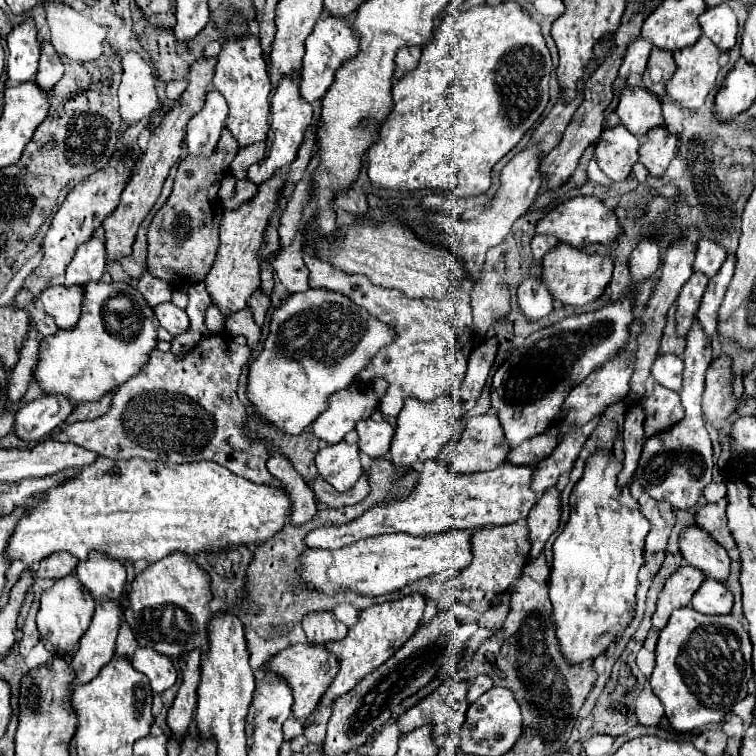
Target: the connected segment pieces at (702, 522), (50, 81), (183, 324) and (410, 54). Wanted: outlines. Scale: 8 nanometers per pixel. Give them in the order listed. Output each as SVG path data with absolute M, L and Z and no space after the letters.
M719 500L715 504L705 504L699 506L695 512L695 522L697 526L701 526L703 530L709 530L709 534L713 534L713 538L725 548L731 550L735 548L735 540L727 528L727 516L725 516L725 506L727 500Z
M43 44L43 48L41 48L41 62L39 62L39 70L37 70L37 76L35 76L37 86L43 92L47 92L47 90L51 92L61 76L63 76L63 66L61 66L59 54L53 52L51 44Z
M163 302L155 308L155 316L159 324L173 336L183 334L189 330L189 316L185 310L177 308L173 302Z
M415 46L415 48L401 48L397 58L395 58L395 72L393 72L393 78L399 80L405 72L413 70L417 64L419 64L419 58L421 58L421 48Z

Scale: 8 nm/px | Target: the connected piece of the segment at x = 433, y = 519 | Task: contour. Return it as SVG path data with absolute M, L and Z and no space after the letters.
M427 460L419 474L415 490L399 500L389 504L379 504L365 512L361 518L355 518L343 526L321 526L305 538L309 548L343 548L361 538L407 532L413 536L431 536L451 528L485 528L499 524L513 524L527 518L529 510L535 504L535 492L531 490L535 466L515 466L501 464L495 470L485 472L457 472L441 460Z

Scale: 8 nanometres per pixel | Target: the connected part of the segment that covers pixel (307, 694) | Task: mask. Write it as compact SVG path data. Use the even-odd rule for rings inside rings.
M305 642L305 644L293 644L293 646L281 650L267 664L267 668L277 672L277 674L281 674L291 684L293 700L295 700L293 702L295 718L307 718L315 710L315 706L319 704L319 700L325 694L325 690L329 688L329 684L333 682L333 678L335 678L335 674L339 670L339 660L325 646L317 646L317 644Z

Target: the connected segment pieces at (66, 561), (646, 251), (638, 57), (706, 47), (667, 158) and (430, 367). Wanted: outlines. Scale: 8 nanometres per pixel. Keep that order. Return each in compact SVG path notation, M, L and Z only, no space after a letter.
M53 554L53 556L49 556L49 558L45 558L45 560L39 562L37 576L39 578L59 580L59 578L71 574L77 564L79 564L79 560L73 558L71 554Z
M641 240L635 250L629 256L629 272L635 280L635 284L653 278L659 270L661 256L659 256L659 246L653 240Z
M637 38L629 46L629 50L627 50L625 58L623 58L623 64L619 68L619 78L627 80L631 74L639 74L641 76L645 72L645 68L647 68L649 52L651 52L651 44L647 40L643 40L643 38Z
M701 36L695 46L681 48L681 50L673 52L677 70L665 84L667 96L671 100L675 100L677 104L681 104L683 108L689 108L689 110L695 110L695 108L703 106L707 94L715 86L715 78L717 78L717 72L719 72L719 62L717 62L719 54L721 52L717 50L717 46L713 46L713 42L709 42L709 38L705 38L705 36Z
M665 126L651 130L645 142L639 146L639 162L647 168L649 176L661 178L677 152L677 136Z
M305 250L303 254L305 266L309 270L309 286L325 288L331 292L341 292L357 306L365 308L373 318L385 322L395 330L395 340L383 346L375 358L355 376L355 382L349 390L367 388L375 378L385 378L389 382L387 394L379 404L379 412L383 416L397 416L407 398L415 398L419 402L431 402L437 396L457 388L461 378L465 376L465 366L469 354L473 350L473 330L471 330L471 306L469 292L463 292L461 284L455 286L453 298L407 298L403 292L393 288L381 288L369 282L369 278L361 274L347 274L337 266L321 260L315 250Z

